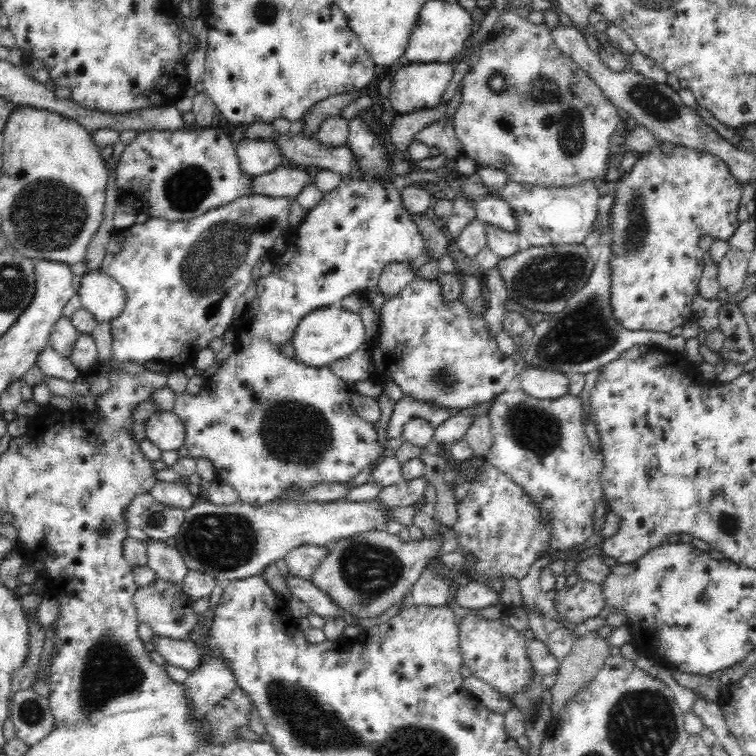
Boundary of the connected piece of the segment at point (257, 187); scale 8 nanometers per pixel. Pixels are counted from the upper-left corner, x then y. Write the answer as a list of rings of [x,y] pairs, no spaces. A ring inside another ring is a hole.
[[[278,166],[274,170],[254,177],[248,184],[250,194],[265,197],[282,198],[284,196],[295,199],[298,192],[313,182],[306,170],[291,169]]]

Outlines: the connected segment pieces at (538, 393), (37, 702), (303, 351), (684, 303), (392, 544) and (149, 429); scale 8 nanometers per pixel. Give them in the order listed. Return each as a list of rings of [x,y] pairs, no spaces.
[[[536,367],[518,368],[521,389],[534,398],[555,401],[569,393],[569,377],[553,370],[540,370]]]
[[[30,688],[11,695],[9,718],[16,729],[15,736],[29,747],[40,742],[52,730],[49,700]]]
[[[339,305],[313,310],[301,318],[290,340],[294,347],[294,359],[316,368],[329,367],[333,362],[346,358],[355,350],[368,344],[361,315]]]
[[[659,141],[637,157],[632,169],[616,182],[609,210],[608,238],[612,256],[608,258],[608,305],[614,319],[626,330],[669,333],[676,326],[694,321],[690,298],[699,290],[704,268],[698,242],[702,236],[728,241],[734,234],[739,225],[736,211],[743,183],[734,179],[721,158],[699,148]]]
[[[374,530],[337,540],[327,546],[330,554],[312,574],[311,582],[340,607],[342,614],[358,620],[376,618],[390,606],[404,602],[420,573],[430,561],[440,558],[442,543],[440,535],[424,537],[420,542],[404,542],[399,536],[388,534],[387,530]]]
[[[173,411],[156,412],[144,423],[145,438],[161,451],[176,451],[184,444],[184,423]]]

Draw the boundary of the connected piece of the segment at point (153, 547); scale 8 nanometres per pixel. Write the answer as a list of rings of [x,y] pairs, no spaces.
[[[150,539],[147,545],[147,566],[156,578],[170,582],[183,582],[187,567],[176,548],[171,548],[166,541]]]

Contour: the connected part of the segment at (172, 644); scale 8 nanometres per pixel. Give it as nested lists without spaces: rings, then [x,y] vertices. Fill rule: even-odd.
[[[154,635],[151,642],[165,664],[179,666],[186,671],[194,670],[200,664],[200,658],[202,658],[200,654],[206,654],[204,647],[198,647],[192,642],[172,640],[157,635]]]

